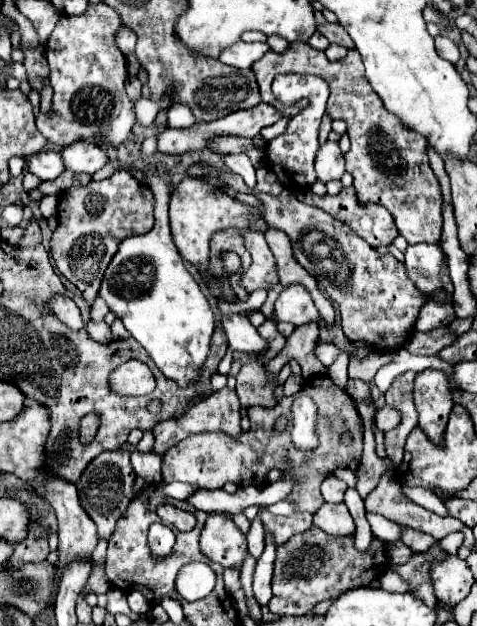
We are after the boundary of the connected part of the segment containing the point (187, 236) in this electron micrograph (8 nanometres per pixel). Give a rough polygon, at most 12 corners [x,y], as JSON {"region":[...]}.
{"region":[[184,177],[170,195],[180,255],[208,269],[218,229],[268,225],[218,185]]}

